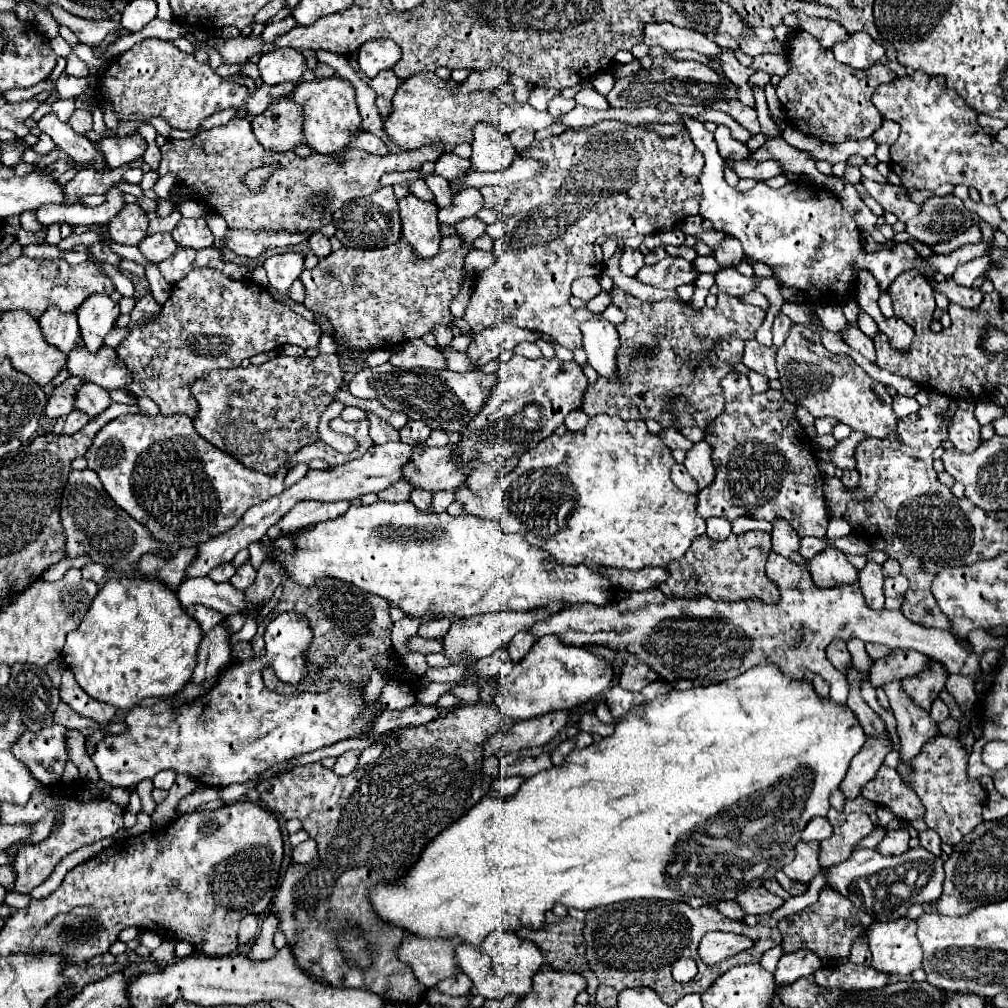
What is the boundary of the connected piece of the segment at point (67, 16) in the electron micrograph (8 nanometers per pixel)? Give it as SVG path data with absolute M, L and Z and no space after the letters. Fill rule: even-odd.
M50 5L48 11L54 15L54 19L66 27L70 27L70 31L80 39L80 43L84 45L90 45L90 47L96 47L100 45L108 33L116 33L118 37L124 37L124 35L130 35L118 21L112 21L112 19L100 19L100 21L90 21L90 19L82 19L82 17L76 17L68 11L64 11L62 7L58 5Z

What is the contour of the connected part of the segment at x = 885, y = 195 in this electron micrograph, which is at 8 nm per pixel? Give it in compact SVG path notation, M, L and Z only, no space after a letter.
M862 177L860 182L874 199L878 199L884 211L892 211L900 221L906 221L920 211L920 207L906 197L906 191L902 187L890 183L878 183L865 177Z

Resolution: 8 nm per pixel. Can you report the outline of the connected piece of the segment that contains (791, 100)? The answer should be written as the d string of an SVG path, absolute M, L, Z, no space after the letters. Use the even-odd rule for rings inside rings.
M802 29L790 37L788 65L790 71L782 77L776 95L800 131L826 143L842 143L848 139L866 139L882 125L882 115L870 97L878 85L898 79L886 65L876 63L868 69L852 69L838 63L830 49L824 49L816 37Z

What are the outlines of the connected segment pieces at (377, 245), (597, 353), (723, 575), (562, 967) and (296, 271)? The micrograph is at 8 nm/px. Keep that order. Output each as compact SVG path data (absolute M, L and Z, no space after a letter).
M380 187L368 197L360 197L356 201L346 201L334 215L332 223L336 227L336 237L344 247L354 249L382 249L400 239L400 217L398 217L398 201L394 197L392 187Z
M598 315L580 325L580 329L584 335L584 351L588 355L588 363L598 371L600 377L618 381L616 357L620 351L620 337L616 327Z
M748 531L742 535L730 535L724 541L714 541L708 535L692 541L684 557L670 561L670 577L660 589L674 597L694 597L706 593L716 601L740 601L740 599L762 599L764 603L778 601L778 589L768 581L764 563L770 553L770 535L766 531Z
M548 911L548 917L544 921L544 925L540 929L518 929L516 935L518 937L524 937L524 939L530 939L538 945L538 949L542 951L544 955L544 965L556 969L556 971L564 971L564 973L580 973L582 977L586 977L588 981L588 987L586 991L590 995L596 993L596 987L598 987L598 981L594 977L594 973L590 971L588 963L586 963L586 953L584 953L584 937L582 937L582 929L584 929L584 923L572 919L570 915L566 917L556 917L552 911Z
M284 253L284 255L274 255L264 261L264 269L268 273L268 289L272 291L273 296L281 297L283 305L290 307L292 311L302 315L308 321L316 320L312 317L313 312L306 309L302 303L297 303L288 298L286 293L290 285L300 277L304 271L304 257L298 253Z

